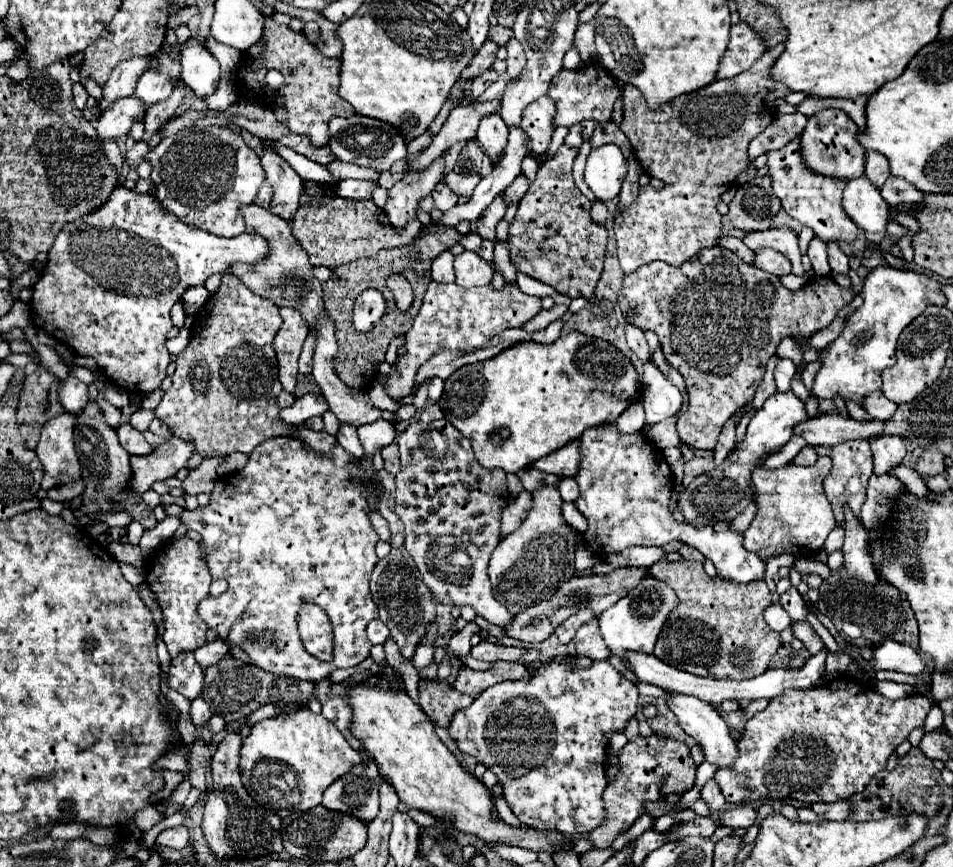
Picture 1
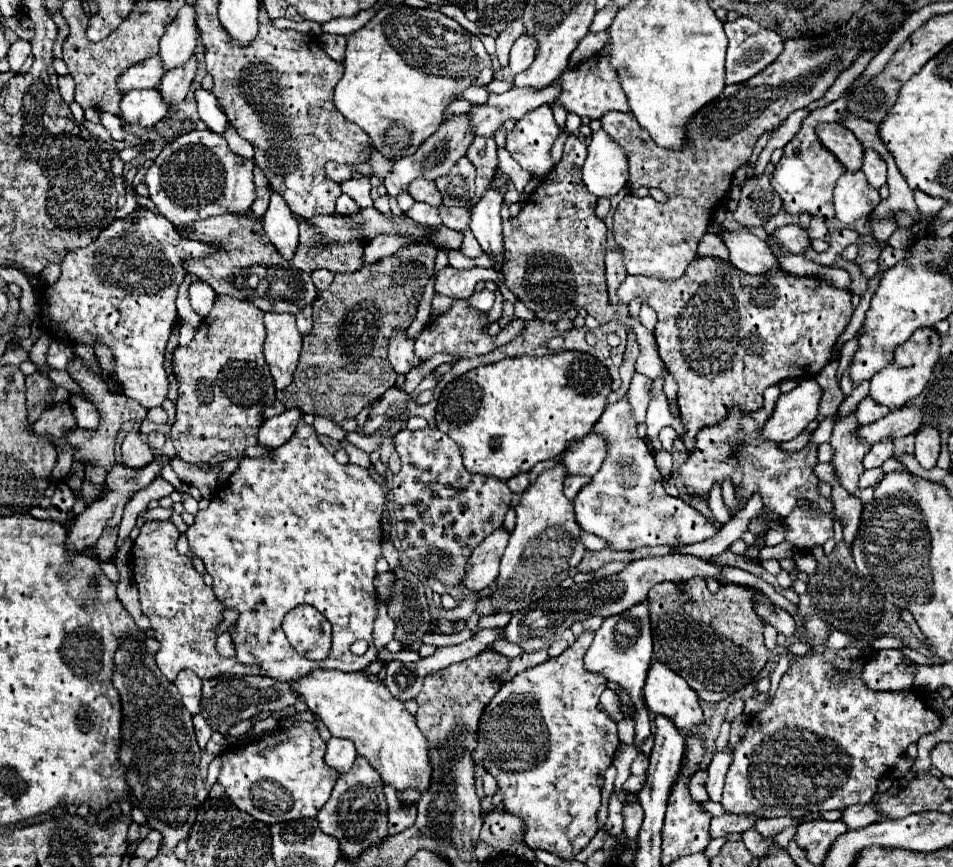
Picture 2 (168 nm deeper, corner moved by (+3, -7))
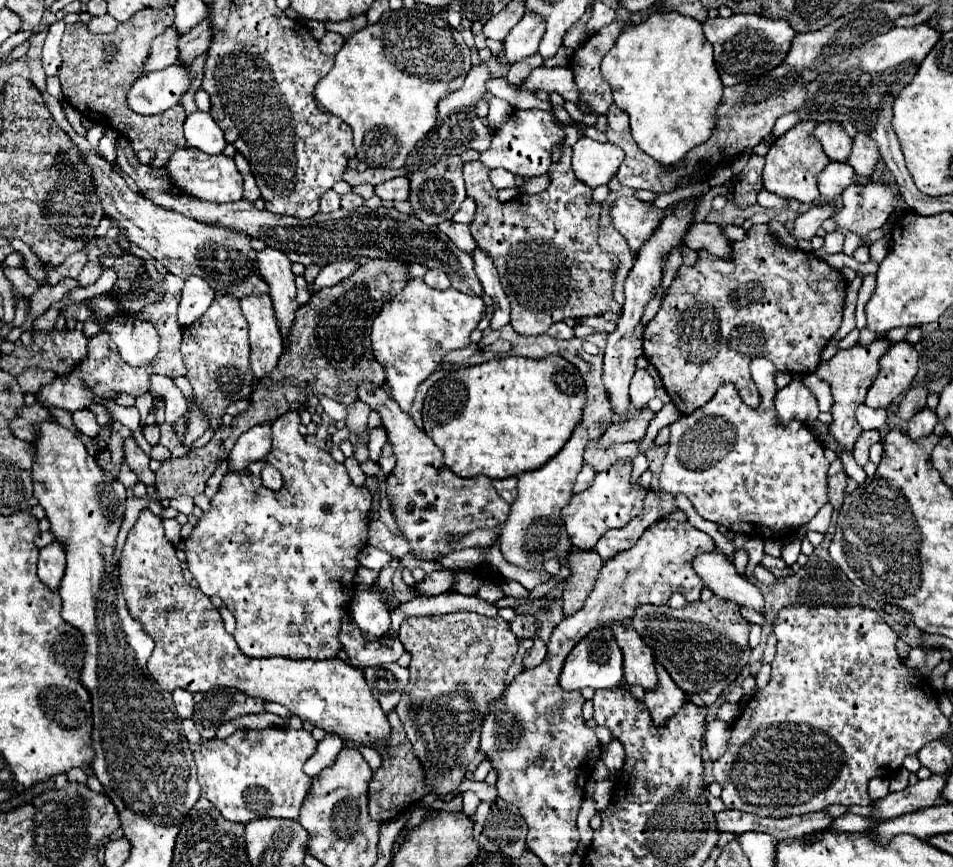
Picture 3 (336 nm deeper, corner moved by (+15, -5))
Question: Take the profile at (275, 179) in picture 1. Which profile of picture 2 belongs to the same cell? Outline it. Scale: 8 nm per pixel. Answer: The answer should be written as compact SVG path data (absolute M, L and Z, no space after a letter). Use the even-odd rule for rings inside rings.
M274 190L262 222L270 242L280 250L284 258L292 258L298 246L298 218L292 214L288 202Z

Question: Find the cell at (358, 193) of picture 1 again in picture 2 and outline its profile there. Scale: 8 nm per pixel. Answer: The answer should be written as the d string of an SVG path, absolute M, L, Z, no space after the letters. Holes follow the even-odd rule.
M340 194L340 198L338 198L338 202L336 202L336 214L342 214L342 216L350 216L350 214L356 214L360 208L358 208L358 204L350 198L350 196L346 196L346 194Z

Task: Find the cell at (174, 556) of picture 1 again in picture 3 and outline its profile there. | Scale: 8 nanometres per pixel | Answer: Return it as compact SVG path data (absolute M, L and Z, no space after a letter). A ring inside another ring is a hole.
M142 510L138 522L128 532L122 556L120 556L120 584L124 598L128 602L128 610L132 616L144 624L144 630L152 634L156 648L148 660L148 672L152 678L168 692L176 688L184 688L188 692L208 692L214 686L222 688L236 688L252 698L262 698L266 702L278 702L294 712L300 720L312 722L316 728L326 732L334 732L346 742L352 744L366 744L370 746L374 740L386 740L390 728L388 718L384 716L380 704L372 698L372 692L362 676L362 670L342 662L340 658L332 660L290 660L290 658L248 658L240 652L232 634L224 630L224 622L220 618L218 608L210 602L206 594L198 588L192 588L182 574L180 560L176 558L176 548L166 540L162 520L154 516L150 510Z

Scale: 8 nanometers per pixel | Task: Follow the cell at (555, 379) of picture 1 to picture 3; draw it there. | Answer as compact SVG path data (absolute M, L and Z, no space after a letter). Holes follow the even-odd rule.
M560 356L544 360L530 358L496 358L478 366L454 370L440 378L424 400L424 432L444 452L444 464L460 478L484 474L488 478L510 478L528 470L540 468L568 442L572 428L582 420L586 388L580 372Z

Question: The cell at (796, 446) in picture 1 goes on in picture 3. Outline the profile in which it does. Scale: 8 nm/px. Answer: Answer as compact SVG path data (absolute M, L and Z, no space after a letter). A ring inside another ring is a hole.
M860 404L856 408L856 418L862 430L880 430L886 424L886 410L872 410L866 404Z

